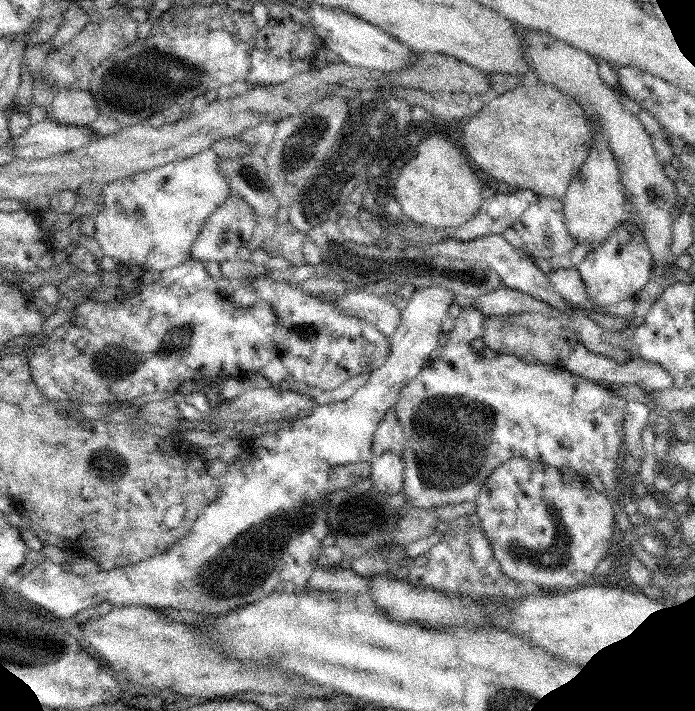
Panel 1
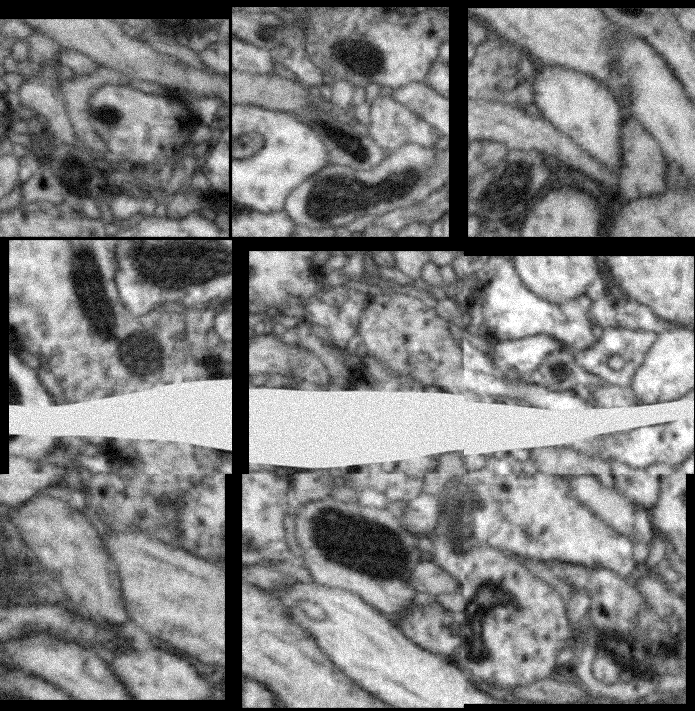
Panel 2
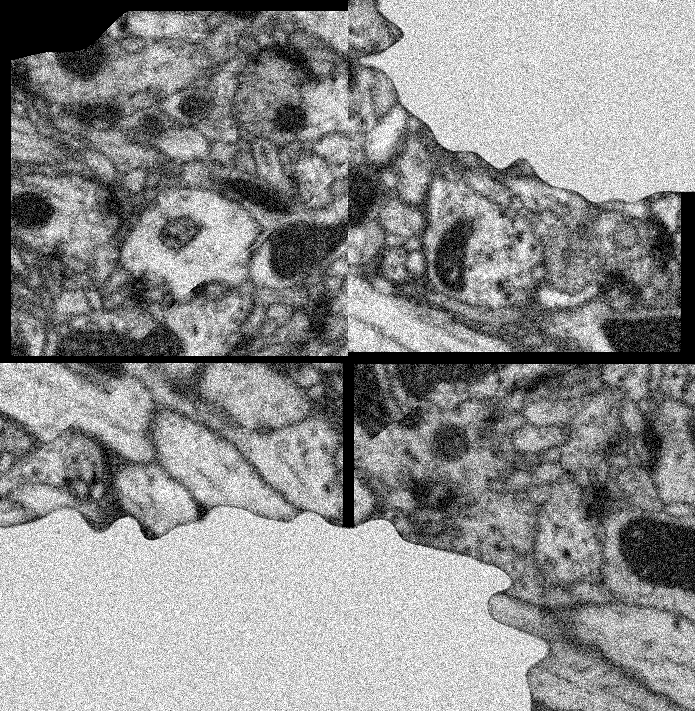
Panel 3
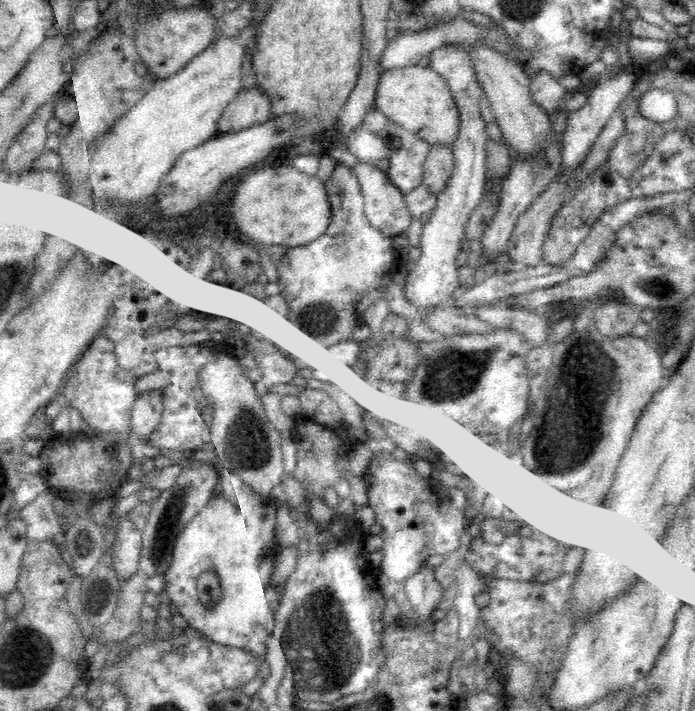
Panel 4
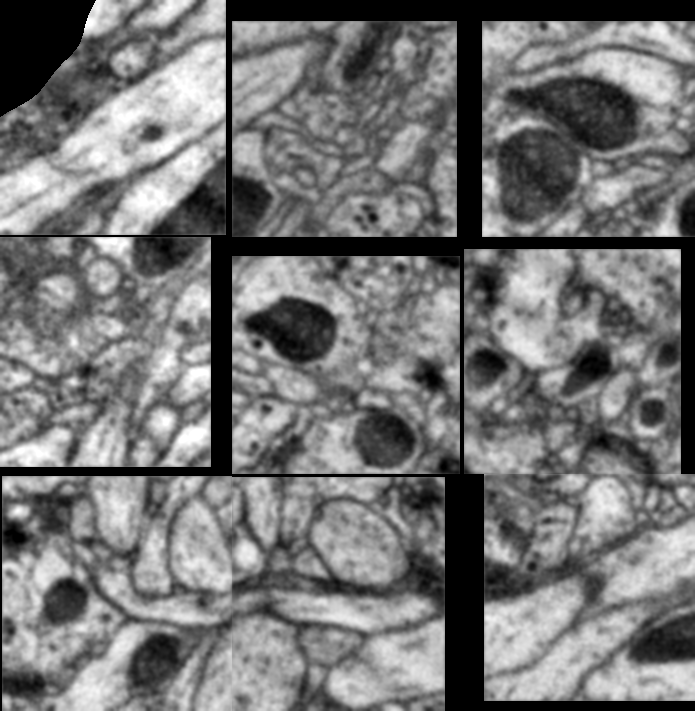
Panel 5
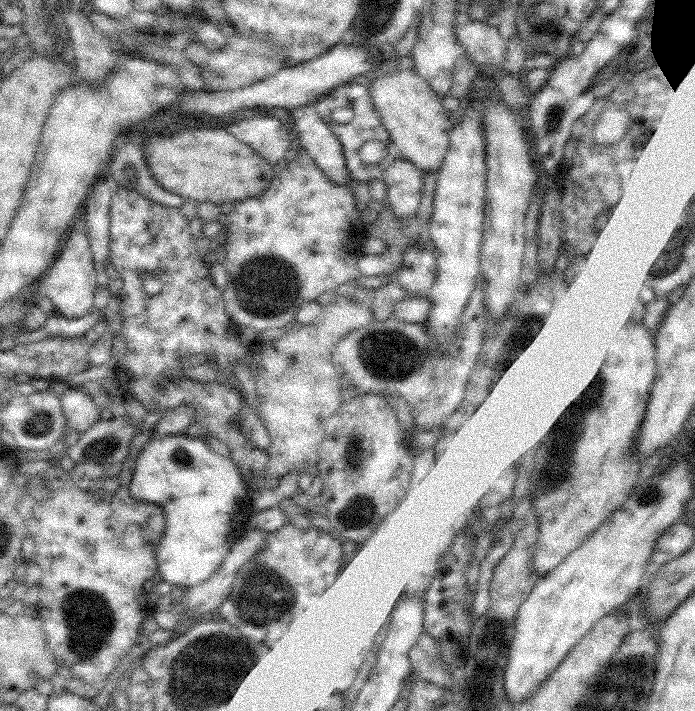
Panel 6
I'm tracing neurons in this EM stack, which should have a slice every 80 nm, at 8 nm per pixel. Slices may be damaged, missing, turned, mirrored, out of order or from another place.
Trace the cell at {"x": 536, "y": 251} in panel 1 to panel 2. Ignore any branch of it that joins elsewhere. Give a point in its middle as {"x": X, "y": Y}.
{"x": 631, "y": 346}

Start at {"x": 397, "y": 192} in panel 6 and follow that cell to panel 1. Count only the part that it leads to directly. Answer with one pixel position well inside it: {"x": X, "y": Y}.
{"x": 566, "y": 283}

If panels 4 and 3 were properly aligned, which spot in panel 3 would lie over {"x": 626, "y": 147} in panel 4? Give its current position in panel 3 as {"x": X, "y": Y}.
{"x": 583, "y": 210}

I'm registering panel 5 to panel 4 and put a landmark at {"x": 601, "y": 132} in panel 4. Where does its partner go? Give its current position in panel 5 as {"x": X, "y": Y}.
{"x": 34, "y": 437}

